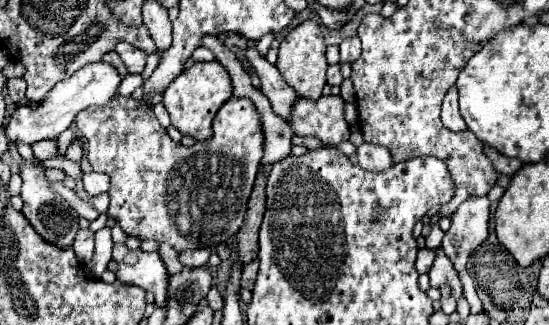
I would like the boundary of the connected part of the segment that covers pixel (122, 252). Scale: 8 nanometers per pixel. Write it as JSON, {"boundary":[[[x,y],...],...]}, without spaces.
{"boundary":[[[114,244],[112,248],[112,258],[118,262],[118,280],[126,282],[126,284],[134,284],[140,286],[148,292],[154,292],[154,304],[160,308],[166,308],[168,304],[168,270],[160,258],[158,252],[128,252],[128,248],[124,248],[124,244]]]}

